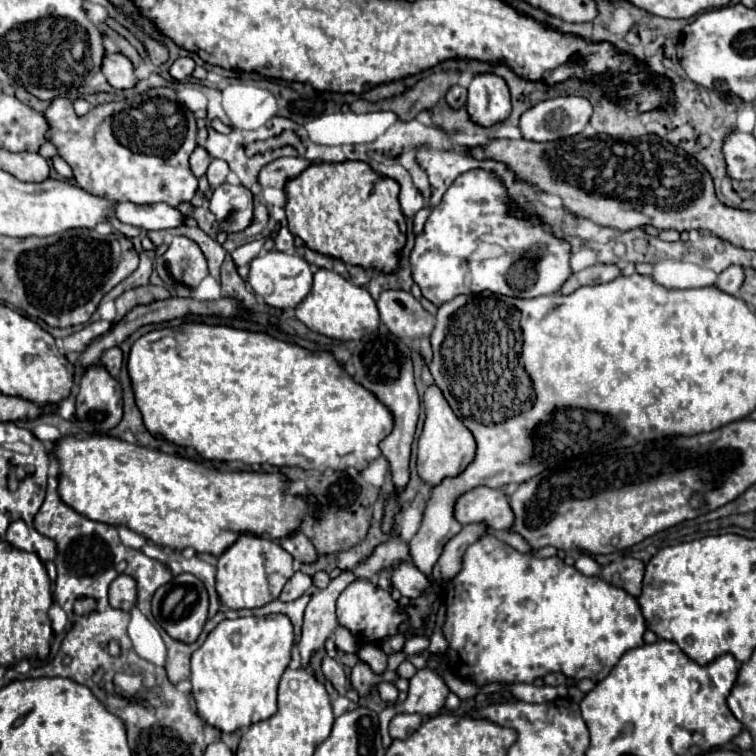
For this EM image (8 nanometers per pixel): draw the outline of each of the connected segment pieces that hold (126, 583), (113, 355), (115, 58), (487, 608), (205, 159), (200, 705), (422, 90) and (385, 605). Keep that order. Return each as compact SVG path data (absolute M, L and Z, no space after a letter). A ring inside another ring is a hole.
M118 575L108 589L110 605L122 611L130 611L136 605L136 581L130 575Z
M112 347L112 349L108 349L108 351L102 355L100 363L110 371L110 375L116 377L116 375L120 373L120 369L122 369L122 359L124 359L122 349L120 349L120 347Z
M106 53L102 59L102 73L114 89L130 89L138 81L134 65L122 53Z
M484 535L482 539L478 539L476 543L472 543L466 549L464 559L462 559L462 569L456 573L456 577L452 577L450 581L442 583L440 599L442 599L444 607L446 607L446 619L444 619L444 625L442 625L442 633L444 633L446 641L448 641L448 649L446 649L448 667L454 671L454 675L458 675L464 681L472 681L474 685L486 685L486 683L532 683L534 679L544 677L548 673L564 673L566 677L572 677L572 679L578 679L578 681L588 677L594 683L598 683L610 673L610 667L614 667L614 663L618 663L618 659L626 651L630 651L634 647L640 647L644 643L642 635L646 631L646 623L644 623L644 617L640 613L638 601L632 595L628 595L626 591L606 583L600 577L582 575L576 567L566 565L560 557L538 559L534 555L518 553L516 549L512 549L506 543L502 543L494 535Z
M196 147L196 149L192 151L192 155L190 155L190 167L192 167L192 173L194 173L196 177L202 177L202 175L206 173L210 161L212 161L212 157L208 155L208 151L206 151L204 147Z
M282 613L266 617L224 619L192 655L192 697L202 719L224 733L232 733L252 723L252 717L264 721L276 713L276 691L284 669L292 659L294 631ZM240 631L240 647L234 649L230 633Z
M440 71L428 77L422 77L418 83L408 87L408 91L394 95L390 99L382 99L376 103L358 99L350 107L354 113L370 113L370 111L394 111L402 121L414 119L420 111L436 105L452 87L458 83L460 71Z
M356 579L354 583L350 583L350 587L346 587L346 591L342 591L342 595L338 597L338 621L342 627L350 629L352 635L360 635L362 641L380 641L386 635L394 635L396 633L396 625L400 625L402 621L408 621L404 611L398 609L396 601L390 597L388 591L382 591L380 587L376 587L374 583L370 583L368 579Z

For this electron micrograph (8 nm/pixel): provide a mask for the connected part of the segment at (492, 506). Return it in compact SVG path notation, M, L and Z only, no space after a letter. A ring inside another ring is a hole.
M476 487L468 491L458 499L454 515L462 525L480 521L492 529L510 529L514 525L514 511L502 489Z

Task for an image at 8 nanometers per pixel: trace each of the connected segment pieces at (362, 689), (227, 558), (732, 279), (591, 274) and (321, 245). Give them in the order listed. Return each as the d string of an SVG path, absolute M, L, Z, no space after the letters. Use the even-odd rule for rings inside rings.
M358 661L358 663L352 667L352 675L350 675L350 679L352 679L352 687L354 687L360 695L368 695L370 687L378 685L380 681L394 679L394 673L396 673L396 669L392 667L392 669L388 669L384 675L374 675L372 669L368 667L368 663Z
M238 535L238 539L218 557L216 591L230 609L254 609L278 599L286 581L294 575L294 559L276 541L256 535Z
M732 265L732 267L728 267L726 271L722 271L718 275L716 287L722 289L722 291L726 291L726 293L730 293L730 295L738 295L742 283L744 283L744 267Z
M598 263L598 265L592 265L592 267L586 267L578 273L572 273L570 279L562 285L560 293L568 295L572 291L576 291L578 287L582 285L598 285L598 283L608 283L616 277L622 275L622 269L618 265L604 265L604 263Z
M364 161L312 163L284 185L286 215L292 235L298 235L318 253L350 265L378 267L384 273L398 269L396 253L406 241L406 217L398 203L398 181L376 173Z

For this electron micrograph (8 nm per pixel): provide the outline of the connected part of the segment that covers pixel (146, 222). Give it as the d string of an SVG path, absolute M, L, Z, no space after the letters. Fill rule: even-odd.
M118 203L116 217L122 223L142 227L142 229L172 229L184 223L184 215L166 203L156 205L136 205L136 203Z

